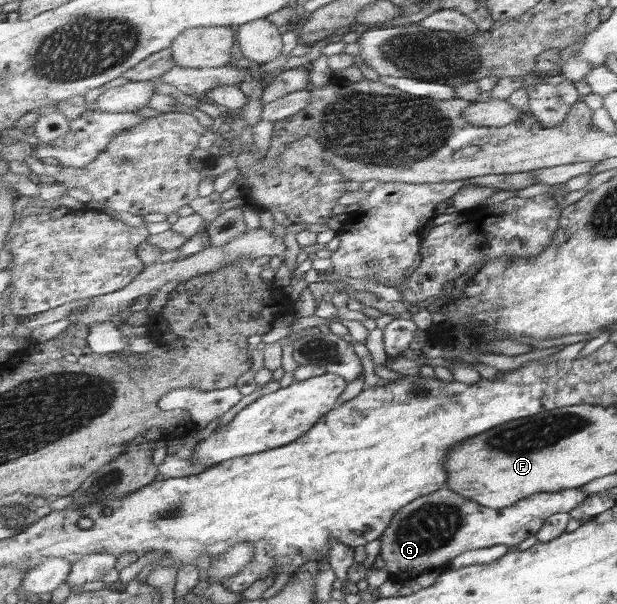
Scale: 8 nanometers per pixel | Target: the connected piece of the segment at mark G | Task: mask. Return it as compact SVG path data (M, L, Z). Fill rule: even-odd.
M583 487L577 489L563 490L557 493L537 493L529 498L524 498L522 501L516 502L513 506L507 508L489 508L483 506L470 497L464 497L455 491L443 488L442 490L430 493L421 498L417 498L409 505L405 505L393 517L391 526L387 528L386 532L382 534L381 552L376 556L375 564L370 566L368 571L374 568L382 568L387 572L393 574L391 578L399 584L405 585L406 582L413 580L432 569L444 569L447 567L449 560L454 556L459 556L467 550L479 550L479 548L491 548L491 546L499 546L505 544L508 546L515 546L521 544L523 540L535 536L546 520L557 513L570 513L574 508L577 508L588 495L583 491Z

